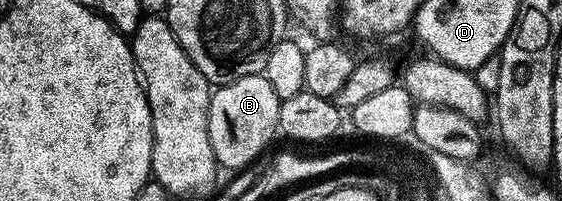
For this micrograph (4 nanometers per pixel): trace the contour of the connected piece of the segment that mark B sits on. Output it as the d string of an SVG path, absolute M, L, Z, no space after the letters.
M263 73L242 76L242 80L234 80L225 86L215 87L208 99L208 131L210 144L214 148L214 156L221 167L228 170L240 170L248 166L268 145L272 137L278 134L278 112L282 99L270 88L270 80L264 78Z

